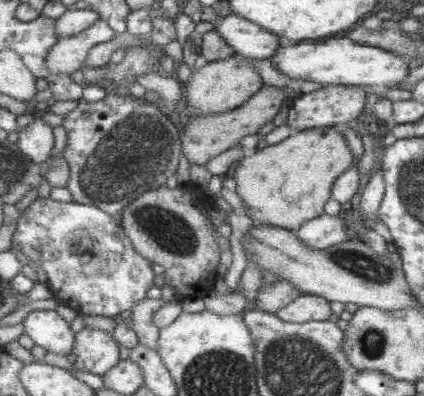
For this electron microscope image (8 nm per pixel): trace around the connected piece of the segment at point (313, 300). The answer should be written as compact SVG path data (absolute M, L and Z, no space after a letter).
M303 294L276 312L285 322L306 323L309 321L326 321L333 316L331 301L316 295Z

